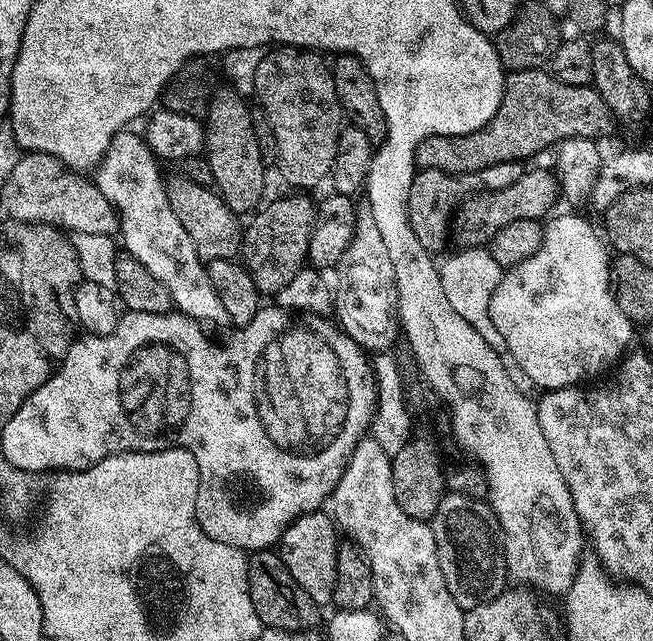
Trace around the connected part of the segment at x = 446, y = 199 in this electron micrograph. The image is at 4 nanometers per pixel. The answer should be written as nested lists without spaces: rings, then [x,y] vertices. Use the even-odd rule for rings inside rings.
[[[519,160],[502,162],[498,166],[490,166],[479,173],[471,172],[461,176],[451,176],[442,170],[419,169],[410,182],[410,198],[408,199],[410,226],[414,226],[414,234],[418,238],[418,242],[422,242],[422,246],[426,246],[430,250],[436,250],[442,240],[443,230],[445,233],[446,227],[449,225],[450,213],[453,211],[454,205],[473,190],[479,189],[480,180],[488,180],[489,189],[504,188],[510,182],[517,180],[525,170],[525,165]]]

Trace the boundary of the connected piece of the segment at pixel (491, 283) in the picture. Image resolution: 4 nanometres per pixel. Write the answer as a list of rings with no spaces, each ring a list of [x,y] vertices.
[[[487,247],[460,248],[453,256],[446,257],[444,264],[442,260],[439,269],[444,297],[446,302],[450,302],[454,314],[458,314],[458,318],[468,322],[475,332],[482,334],[482,338],[491,348],[503,349],[506,337],[501,325],[494,319],[492,302],[492,295],[496,293],[496,288],[500,285],[502,270],[498,262],[494,262],[494,258],[488,253]]]

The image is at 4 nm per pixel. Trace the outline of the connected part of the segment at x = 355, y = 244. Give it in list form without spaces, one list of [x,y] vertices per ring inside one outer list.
[[[357,211],[354,238],[350,242],[350,246],[346,246],[346,254],[342,254],[342,258],[336,264],[334,275],[336,275],[334,316],[340,319],[339,327],[342,329],[343,335],[350,337],[365,353],[387,353],[392,348],[390,346],[395,342],[396,336],[398,340],[402,332],[400,311],[398,310],[398,286],[394,278],[394,266],[390,262],[390,253],[386,251],[386,246],[382,242],[382,234],[378,231],[371,212]]]

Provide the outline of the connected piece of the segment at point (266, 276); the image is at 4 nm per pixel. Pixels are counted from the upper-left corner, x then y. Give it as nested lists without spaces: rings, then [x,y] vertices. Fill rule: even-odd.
[[[296,195],[300,196],[280,196],[272,201],[269,199],[243,229],[242,263],[250,278],[254,278],[254,286],[262,294],[278,293],[282,286],[292,281],[294,274],[306,267],[317,205],[314,200],[312,204],[311,198],[308,197],[311,195]]]

